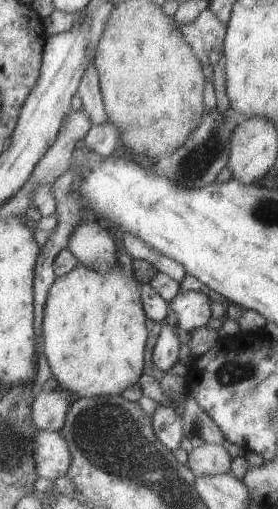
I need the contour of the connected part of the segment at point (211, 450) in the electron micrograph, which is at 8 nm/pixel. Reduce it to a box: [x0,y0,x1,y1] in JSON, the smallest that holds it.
[186,442,232,476]

